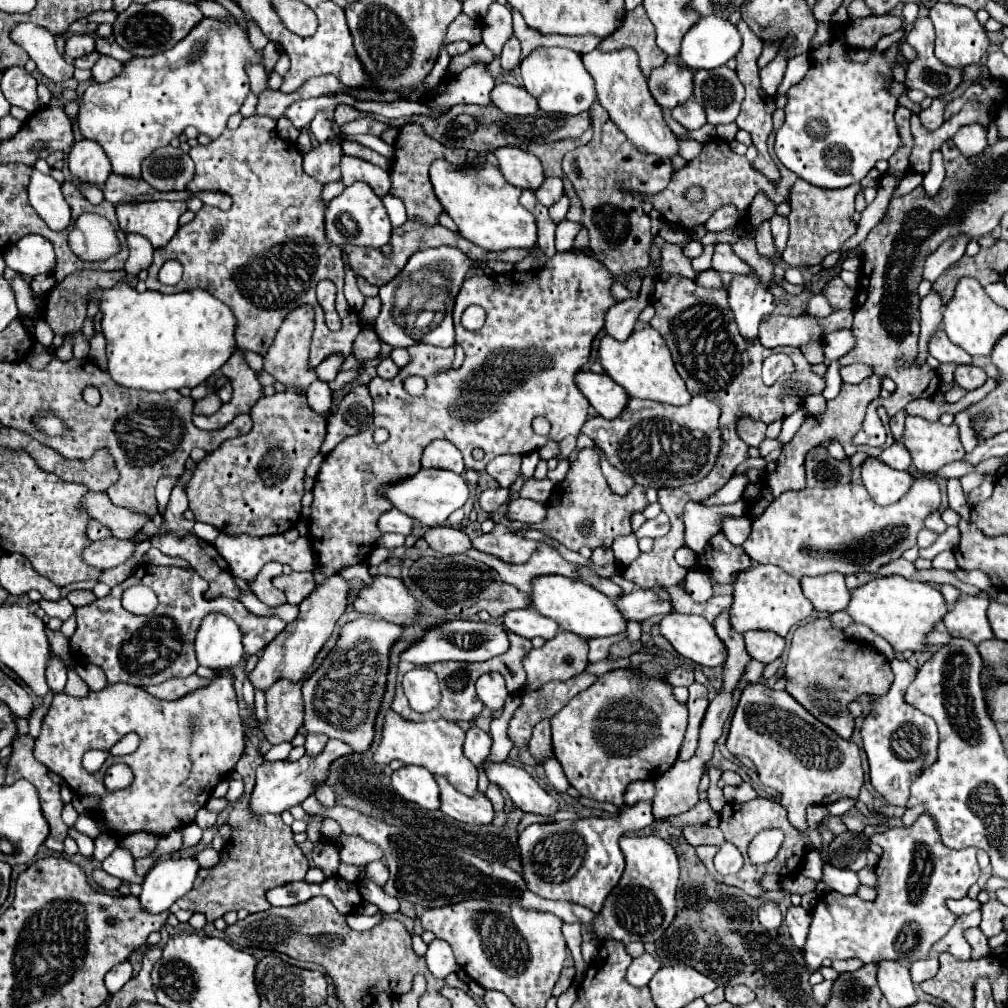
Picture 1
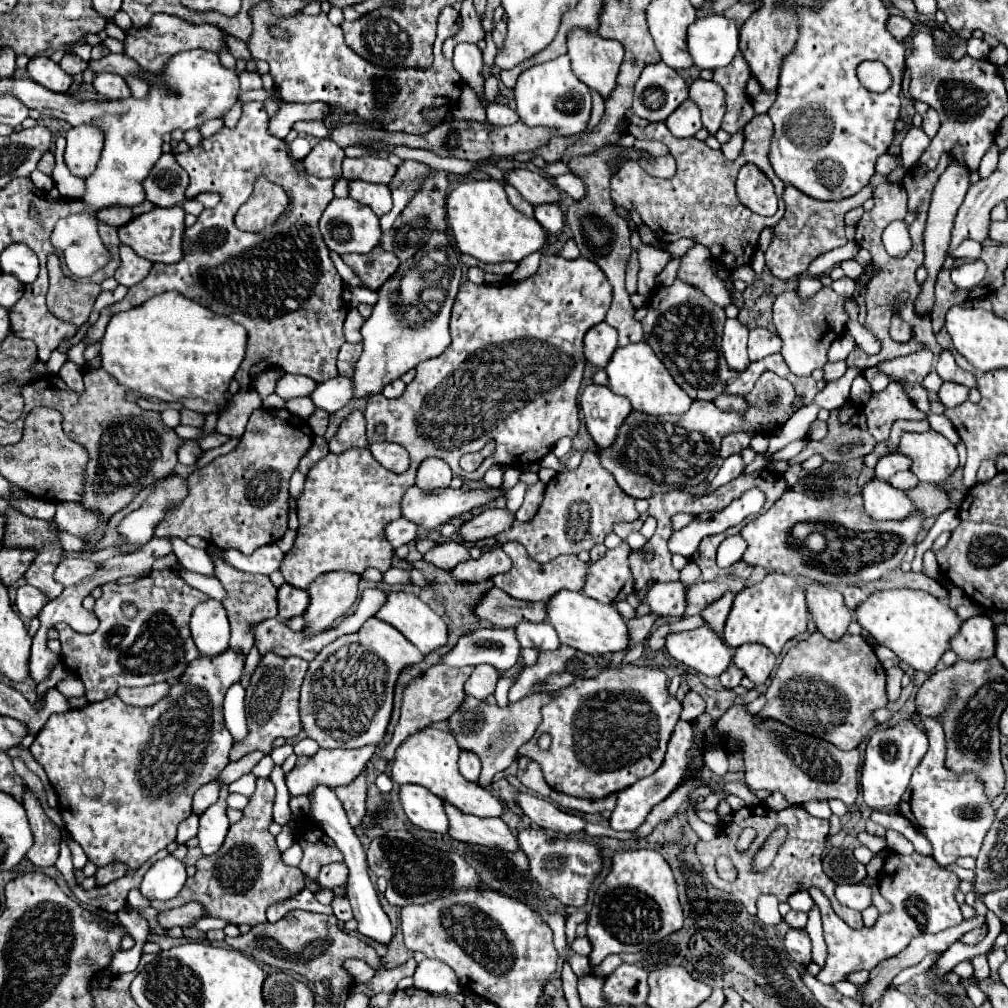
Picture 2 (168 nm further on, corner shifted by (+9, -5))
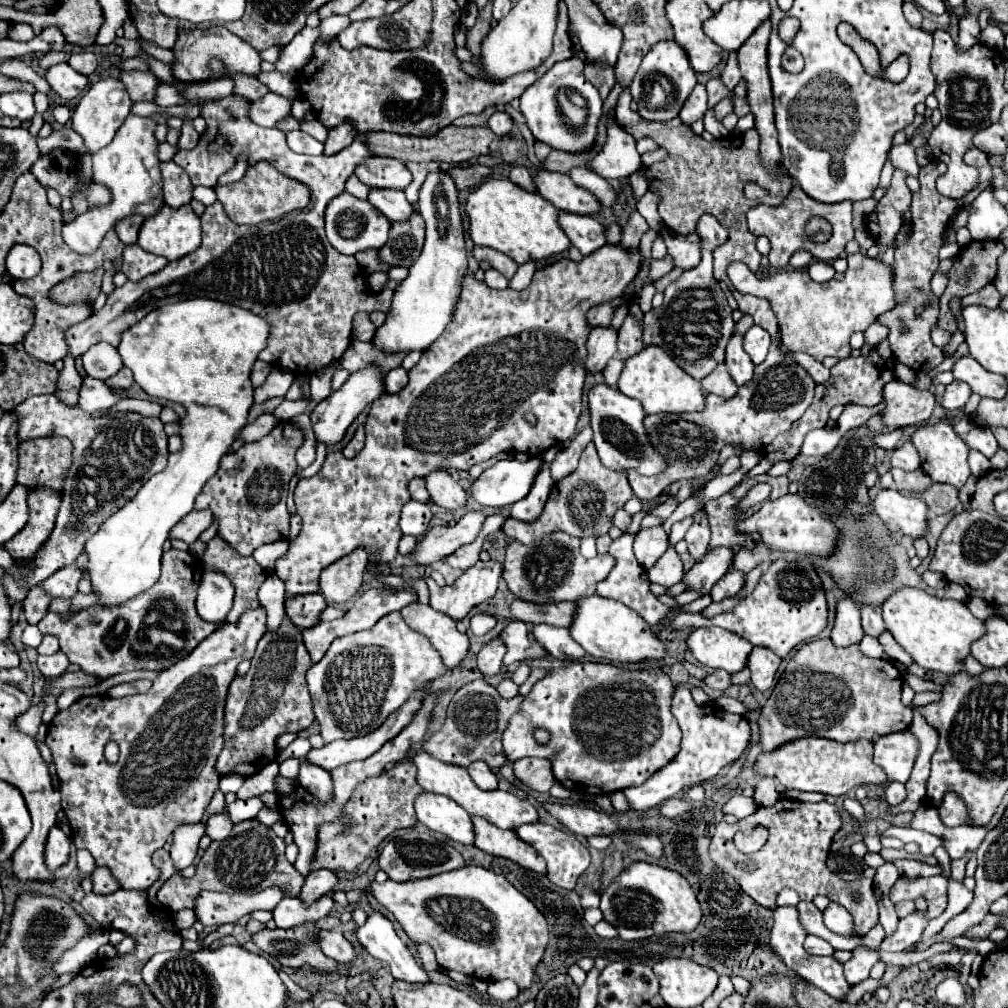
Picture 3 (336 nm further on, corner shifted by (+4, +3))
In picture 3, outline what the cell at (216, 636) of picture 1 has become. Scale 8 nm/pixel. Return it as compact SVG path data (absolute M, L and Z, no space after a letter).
M204 571L198 583L198 597L196 609L198 615L210 623L224 623L226 615L232 607L234 599L234 585L228 577L220 571Z

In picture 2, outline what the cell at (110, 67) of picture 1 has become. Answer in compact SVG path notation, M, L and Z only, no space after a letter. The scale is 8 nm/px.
M99 73L93 79L93 87L95 87L97 93L101 93L109 99L125 99L125 97L131 95L125 79L115 75L115 73Z

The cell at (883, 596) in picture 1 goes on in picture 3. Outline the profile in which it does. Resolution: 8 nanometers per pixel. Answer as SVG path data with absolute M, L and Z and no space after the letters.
M904 587L882 605L882 617L894 639L912 655L912 659L928 669L944 675L964 671L964 659L970 655L970 645L984 635L984 623L976 619L966 603L938 599L920 589Z

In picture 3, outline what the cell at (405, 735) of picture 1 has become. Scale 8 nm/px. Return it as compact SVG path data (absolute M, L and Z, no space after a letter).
M418 751L418 755L412 761L418 767L418 783L422 785L424 791L432 791L432 793L450 797L460 807L464 807L472 817L484 817L500 829L516 829L524 823L536 823L538 821L538 811L532 803L528 803L526 799L522 799L510 791L502 791L502 789L482 791L480 787L476 787L476 783L472 783L470 775L464 767L442 763L438 759L434 759L432 755L426 755L424 751Z

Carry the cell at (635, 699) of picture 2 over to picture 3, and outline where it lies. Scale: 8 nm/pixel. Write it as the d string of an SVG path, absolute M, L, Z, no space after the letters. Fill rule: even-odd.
M570 663L560 669L552 669L540 679L532 691L524 697L520 713L516 713L504 731L504 755L508 761L522 757L540 757L552 763L554 777L568 789L568 781L574 789L588 795L608 795L626 787L642 785L652 773L668 765L680 751L680 727L670 713L670 699L674 685L664 671L628 671L606 663ZM534 729L548 729L550 743L538 745L534 741Z

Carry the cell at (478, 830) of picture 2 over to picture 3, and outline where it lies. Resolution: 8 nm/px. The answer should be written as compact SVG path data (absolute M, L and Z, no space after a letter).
M472 817L476 829L476 847L492 857L504 857L528 871L546 875L544 859L534 851L532 845L520 841L514 831L496 829L492 823L480 817Z

